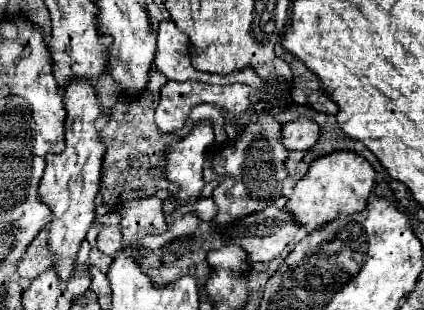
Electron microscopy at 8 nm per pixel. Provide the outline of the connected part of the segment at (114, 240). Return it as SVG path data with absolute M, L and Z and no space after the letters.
M118 225L112 227L104 227L98 233L98 249L104 255L114 255L120 249L120 241L122 241L122 231Z

